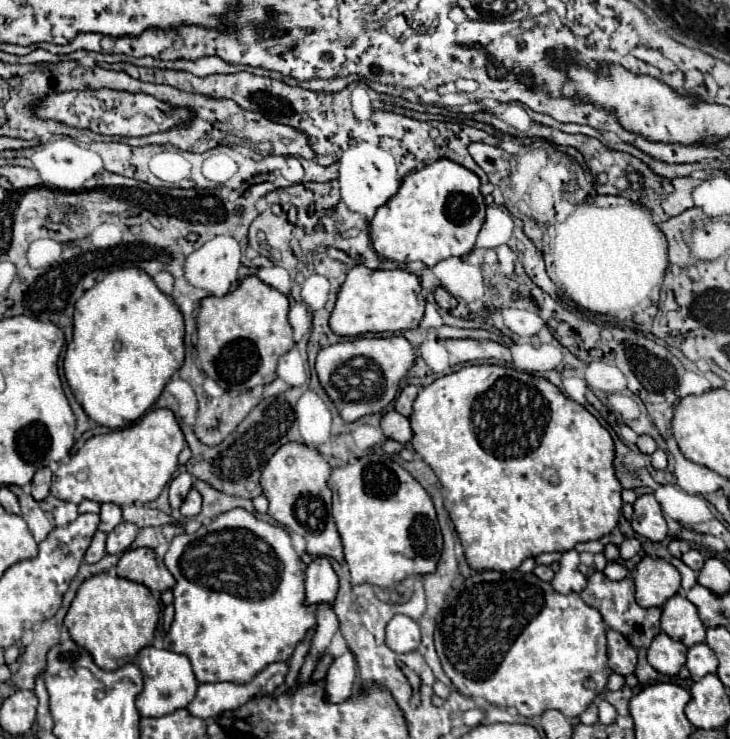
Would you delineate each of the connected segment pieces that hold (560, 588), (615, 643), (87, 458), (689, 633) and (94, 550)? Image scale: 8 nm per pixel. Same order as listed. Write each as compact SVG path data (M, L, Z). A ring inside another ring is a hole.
M570 550L566 554L562 554L560 558L560 570L556 572L552 586L556 592L560 594L570 594L576 592L580 594L586 588L586 578L578 572L578 552Z
M608 630L608 666L612 672L616 674L622 674L622 676L628 676L634 672L636 668L636 650L630 646L630 642L614 632L614 630Z
M166 408L152 410L130 428L86 440L74 456L56 468L50 494L74 504L82 500L94 500L98 504L112 502L116 506L152 502L178 470L178 454L184 444L176 416Z
M674 594L662 606L662 632L688 648L706 640L706 626L696 606L682 594Z
M96 532L94 534L94 538L92 538L92 544L90 544L90 548L86 550L86 554L84 554L84 562L86 564L94 564L94 562L98 562L104 554L106 554L106 534L104 532Z

